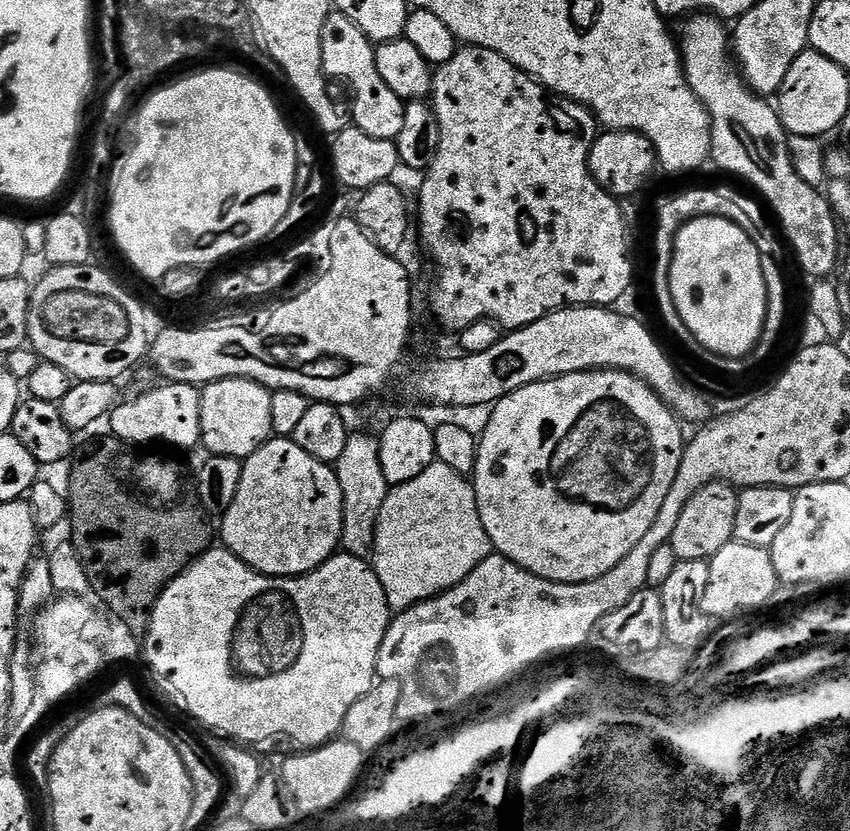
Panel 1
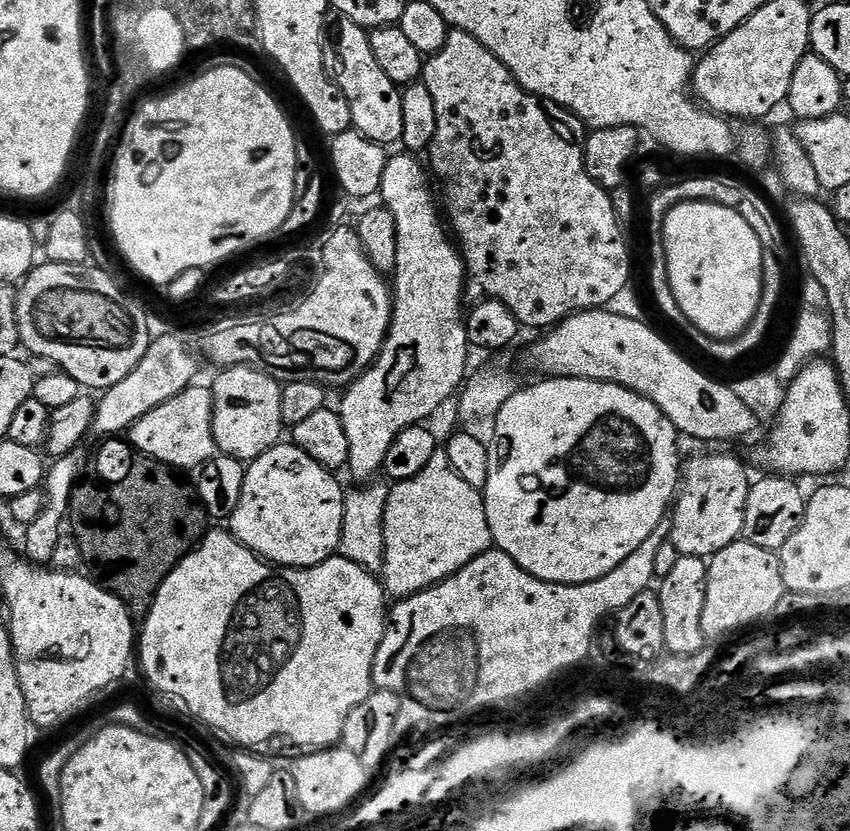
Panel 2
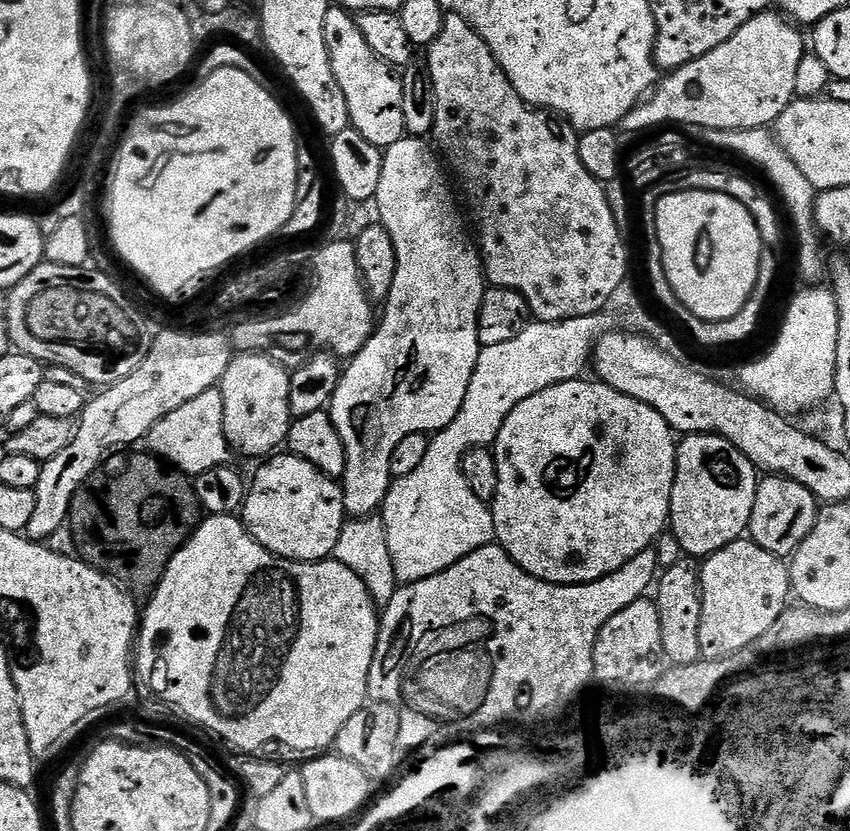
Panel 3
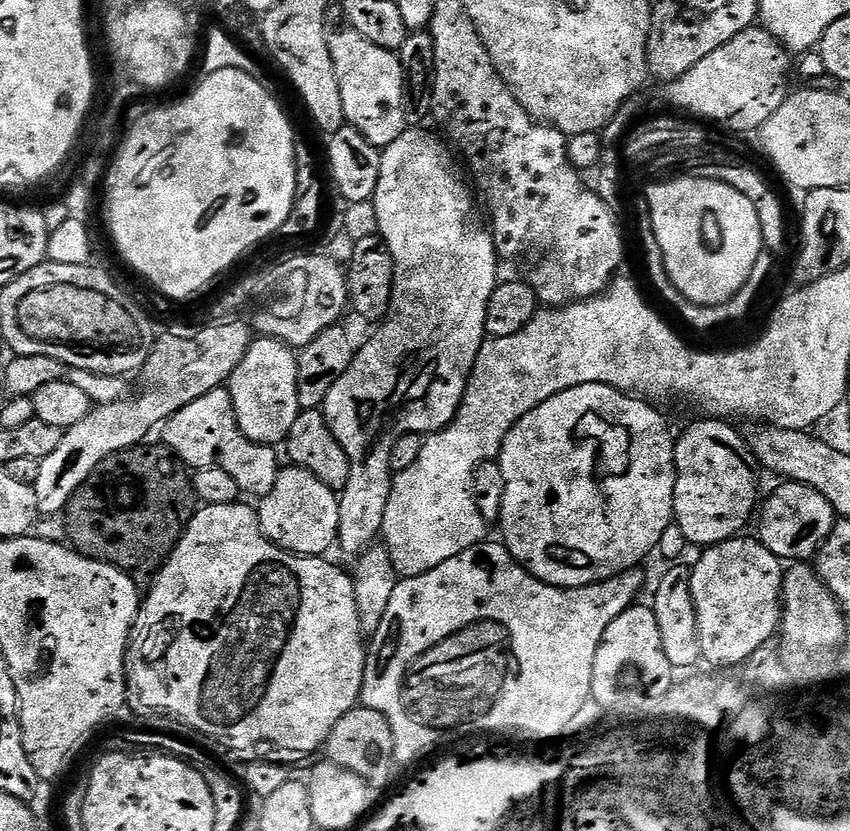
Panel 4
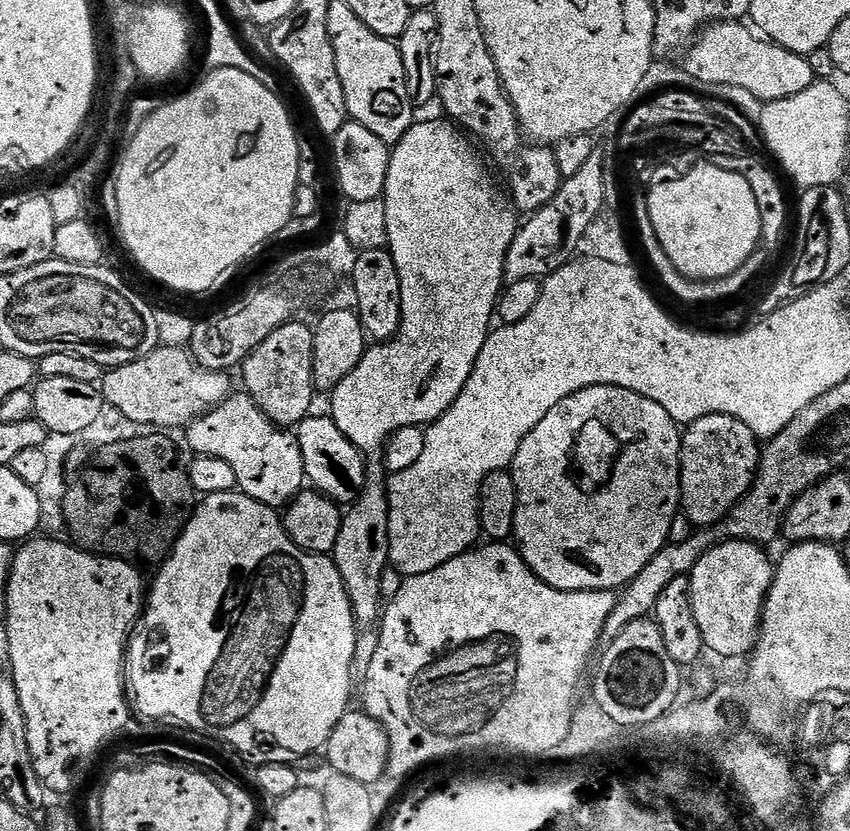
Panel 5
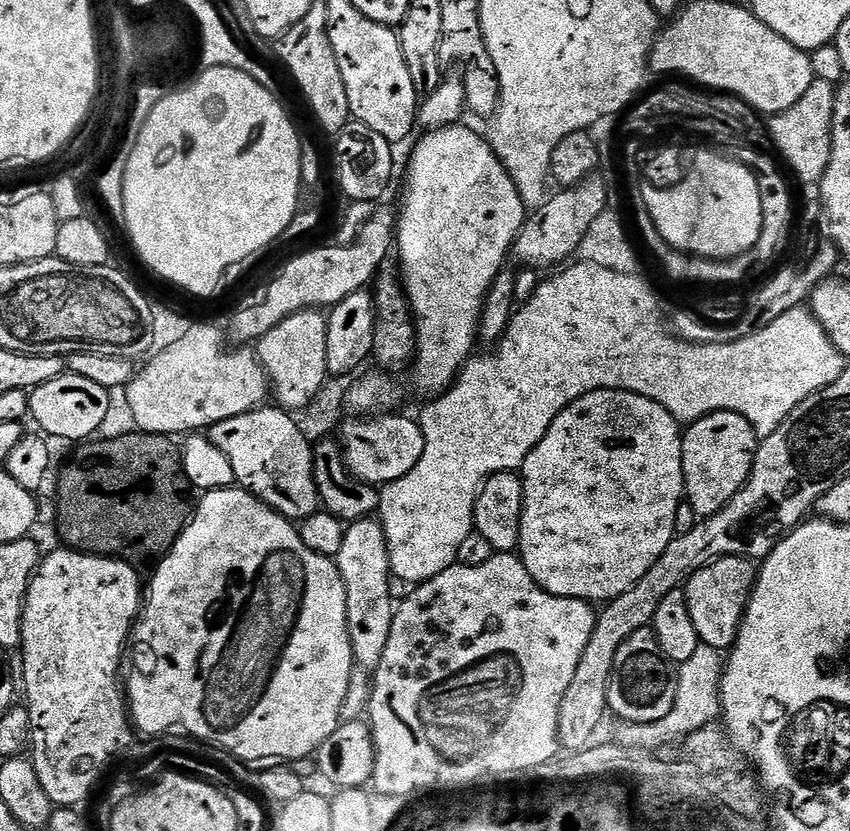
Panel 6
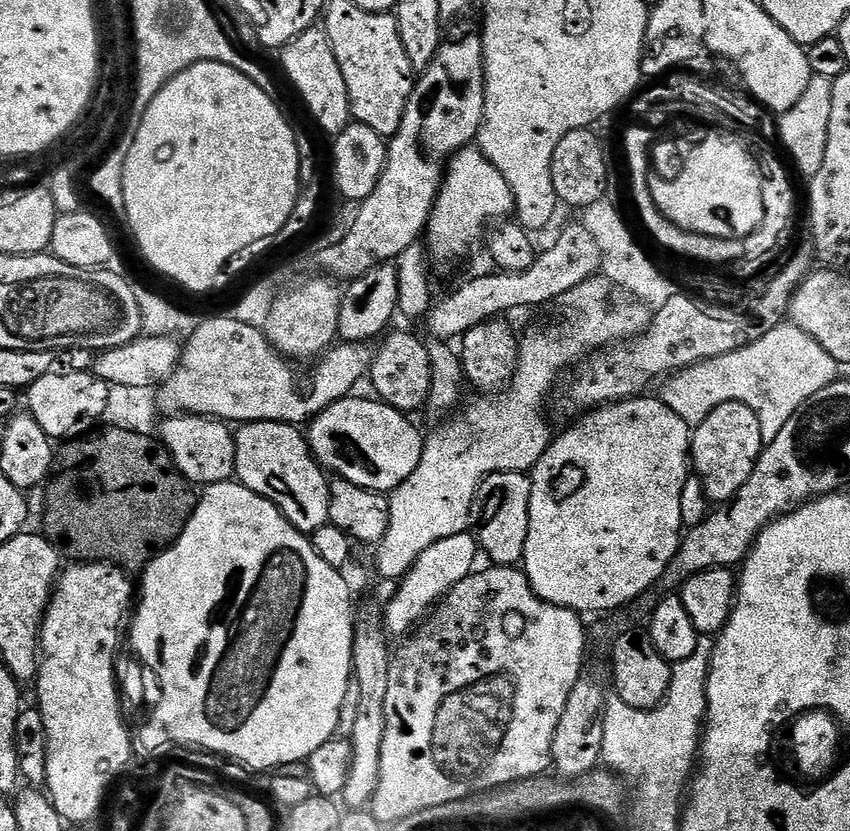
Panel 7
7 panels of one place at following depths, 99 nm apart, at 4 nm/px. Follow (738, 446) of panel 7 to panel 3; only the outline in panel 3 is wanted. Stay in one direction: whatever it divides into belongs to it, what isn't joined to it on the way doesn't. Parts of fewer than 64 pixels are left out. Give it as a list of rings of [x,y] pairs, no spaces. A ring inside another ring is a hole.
[[[688,434],[679,441],[668,519],[685,557],[710,557],[747,533],[757,483],[758,470],[750,458],[726,438]]]

